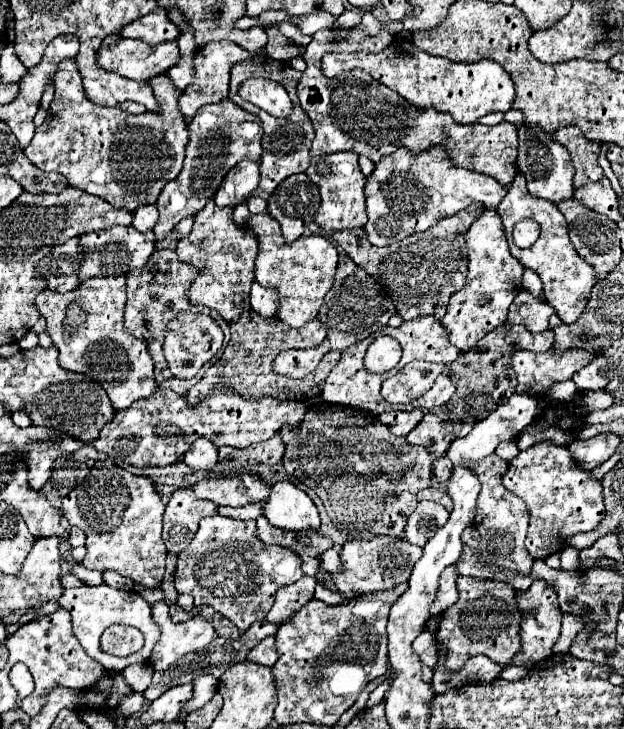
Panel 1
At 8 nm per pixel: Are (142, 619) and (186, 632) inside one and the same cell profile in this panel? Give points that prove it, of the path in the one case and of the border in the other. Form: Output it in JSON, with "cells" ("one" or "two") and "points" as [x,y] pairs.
{"cells":"two","points":[[149,662],[150,655],[152,654],[152,649],[160,640],[161,635],[160,628],[157,628],[157,623],[153,620],[152,617],[151,603]]}

